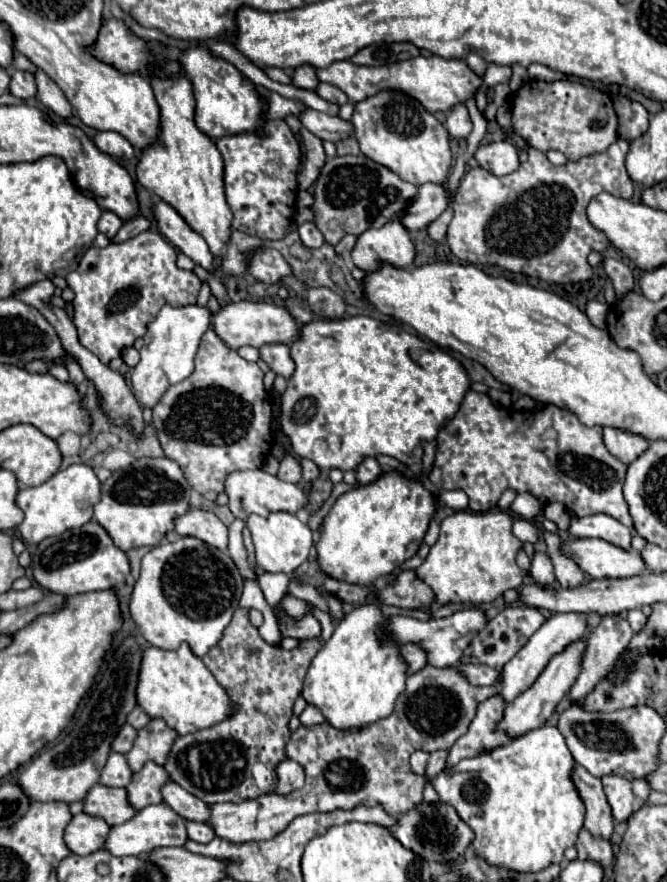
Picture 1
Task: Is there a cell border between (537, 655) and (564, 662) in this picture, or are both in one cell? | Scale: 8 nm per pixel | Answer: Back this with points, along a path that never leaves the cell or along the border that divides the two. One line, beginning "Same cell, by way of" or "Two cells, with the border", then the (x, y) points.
Two cells, with the border (506, 704), (514, 701), (523, 691), (529, 689), (555, 655), (563, 653), (571, 643), (584, 640)

